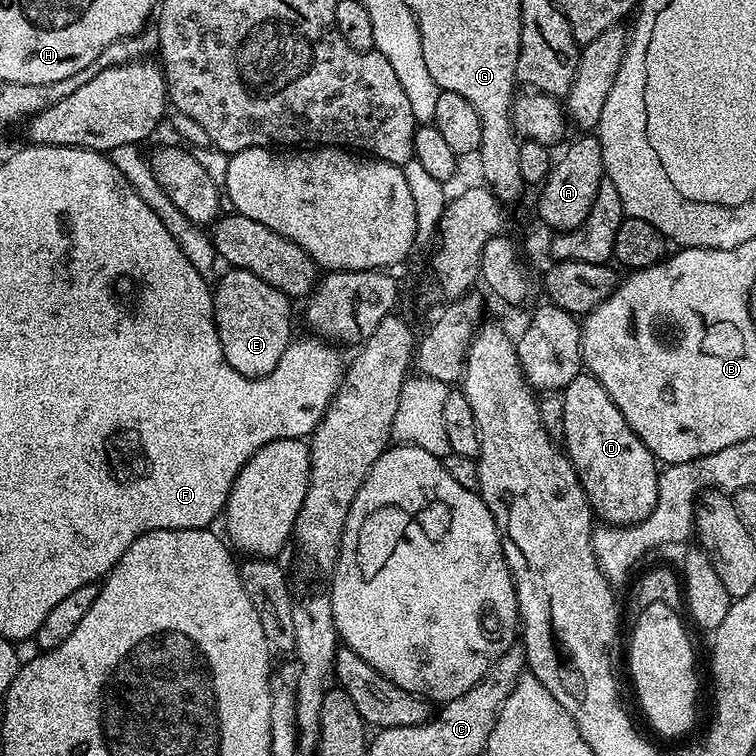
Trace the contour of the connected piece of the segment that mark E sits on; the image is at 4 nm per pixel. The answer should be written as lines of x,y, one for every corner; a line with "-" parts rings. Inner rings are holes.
229,267
228,273
214,284
212,293
212,309
216,319
218,338
222,342
222,354
226,354
226,362
251,380
263,380
278,366
278,362
284,356
293,339
292,333
292,304
293,301
282,292
263,281
262,278
250,270

